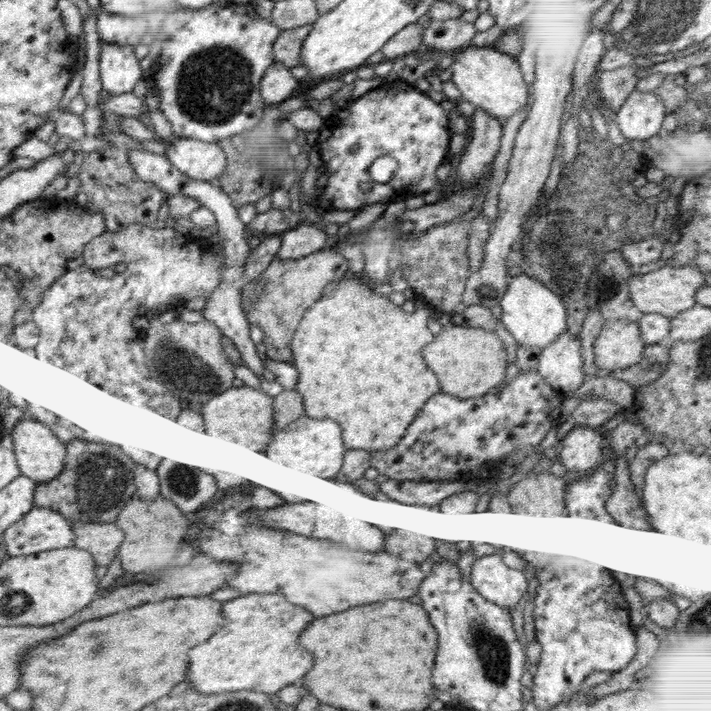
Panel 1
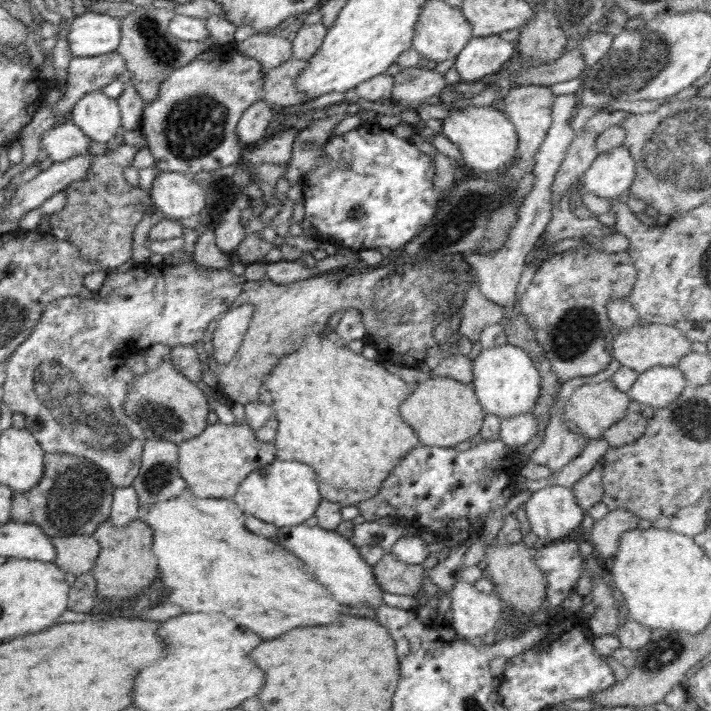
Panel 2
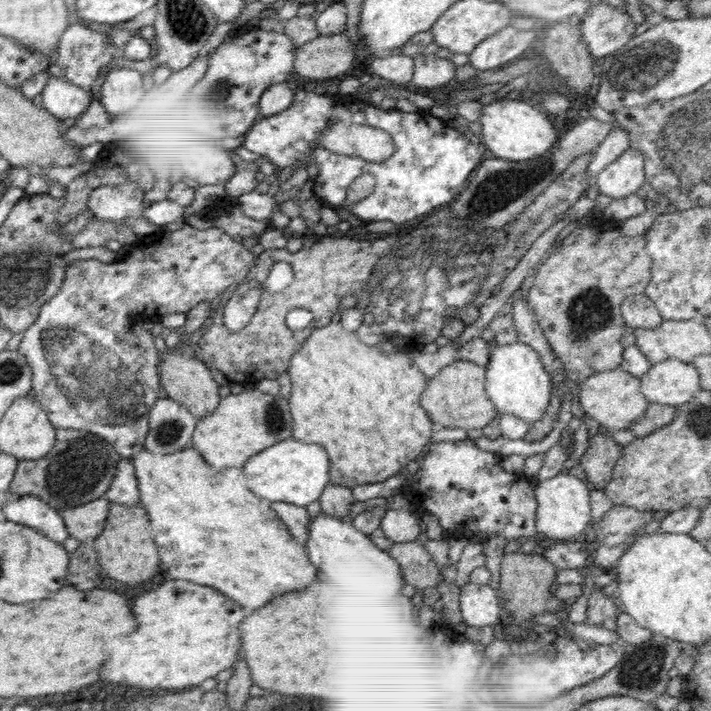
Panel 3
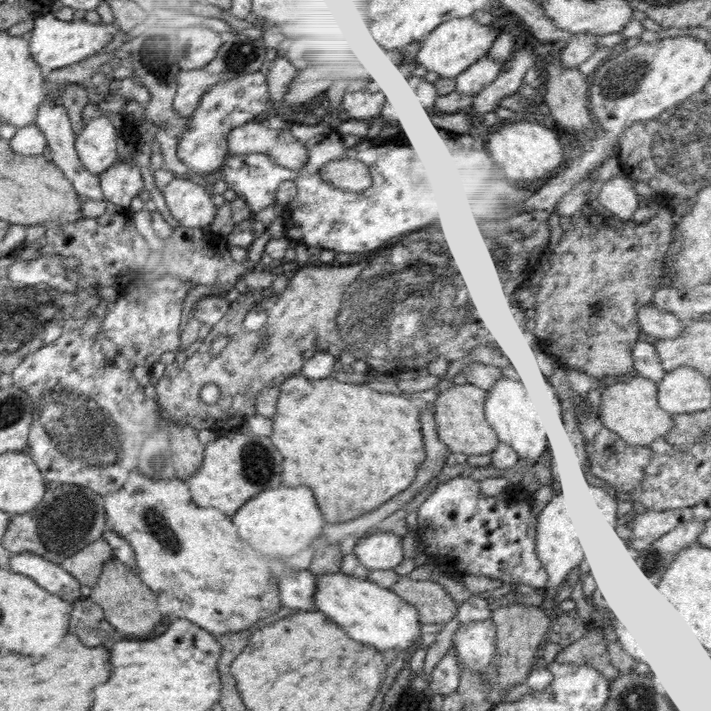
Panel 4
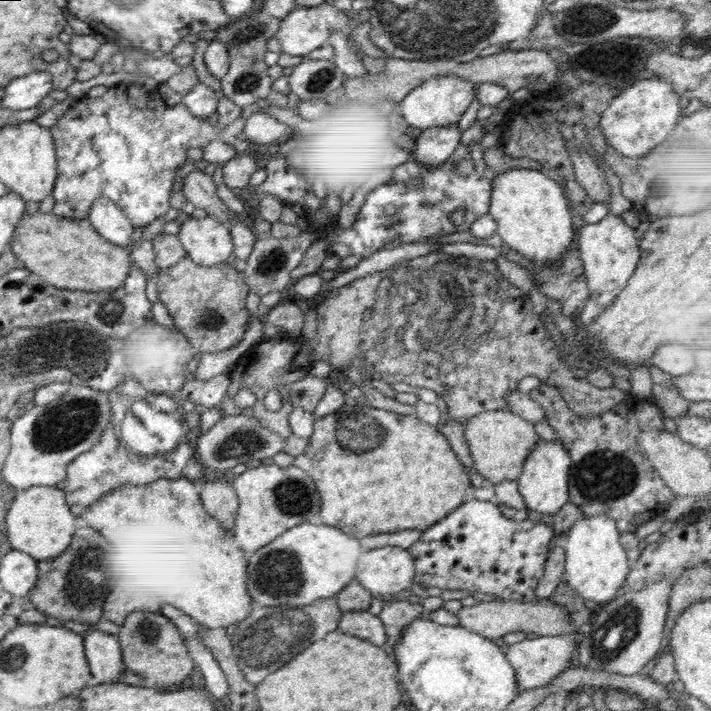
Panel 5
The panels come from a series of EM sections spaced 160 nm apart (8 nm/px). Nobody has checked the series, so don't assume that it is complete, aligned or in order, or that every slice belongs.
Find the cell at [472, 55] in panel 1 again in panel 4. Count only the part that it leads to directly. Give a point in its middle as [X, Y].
[526, 151]

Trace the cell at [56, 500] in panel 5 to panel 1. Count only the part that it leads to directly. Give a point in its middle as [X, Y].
[40, 457]

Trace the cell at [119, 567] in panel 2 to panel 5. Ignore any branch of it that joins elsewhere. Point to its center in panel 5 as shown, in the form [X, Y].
[150, 645]

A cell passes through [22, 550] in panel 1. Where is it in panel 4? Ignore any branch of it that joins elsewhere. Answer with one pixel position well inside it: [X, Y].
[49, 576]

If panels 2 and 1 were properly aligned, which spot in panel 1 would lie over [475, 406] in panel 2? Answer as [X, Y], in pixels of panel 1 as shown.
[512, 355]

